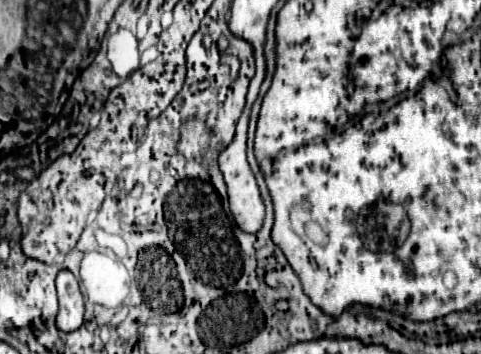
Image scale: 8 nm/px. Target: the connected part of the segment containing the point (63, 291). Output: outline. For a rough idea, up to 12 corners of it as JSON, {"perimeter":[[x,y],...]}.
{"perimeter":[[59,271],[57,327],[65,333],[83,323],[77,279]]}

